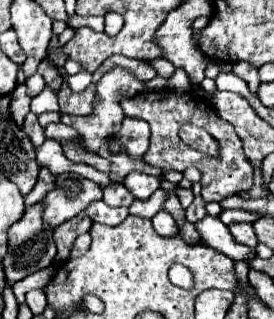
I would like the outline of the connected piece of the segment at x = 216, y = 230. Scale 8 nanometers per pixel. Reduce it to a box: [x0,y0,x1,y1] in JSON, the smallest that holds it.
[196,216,228,256]

